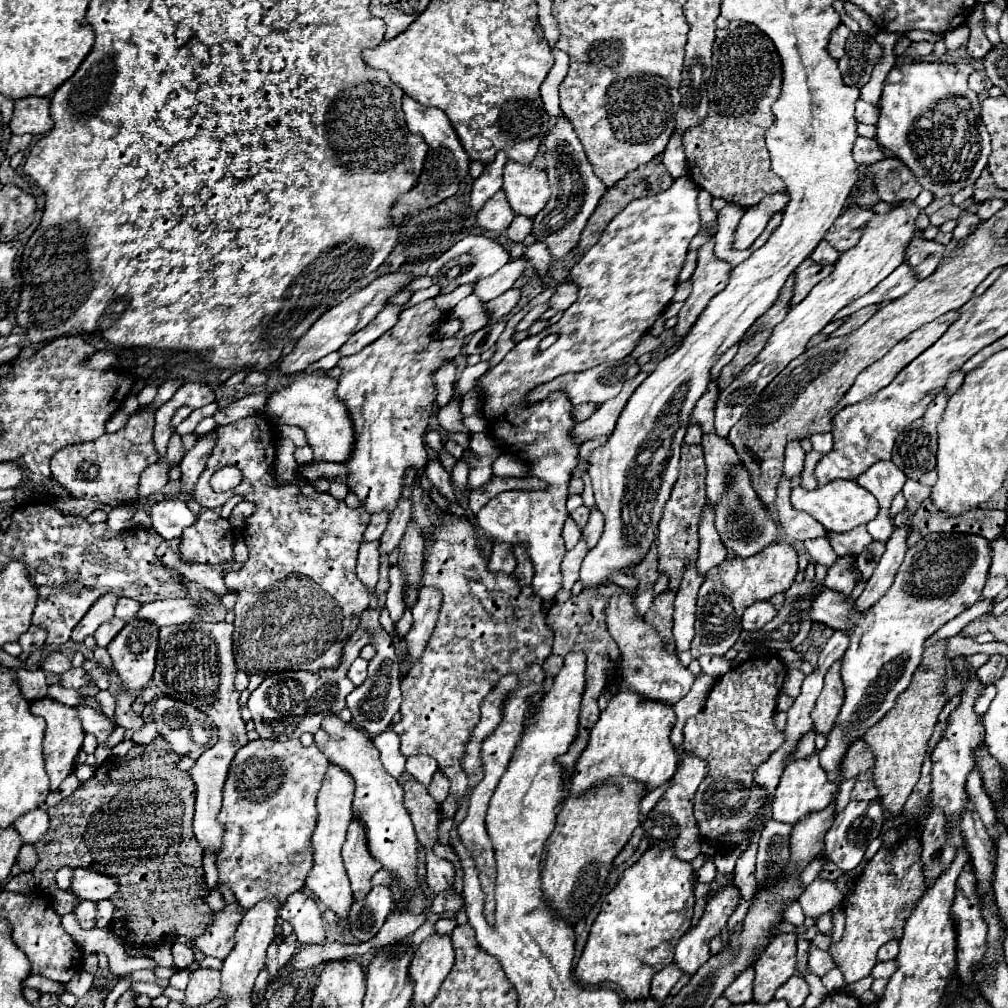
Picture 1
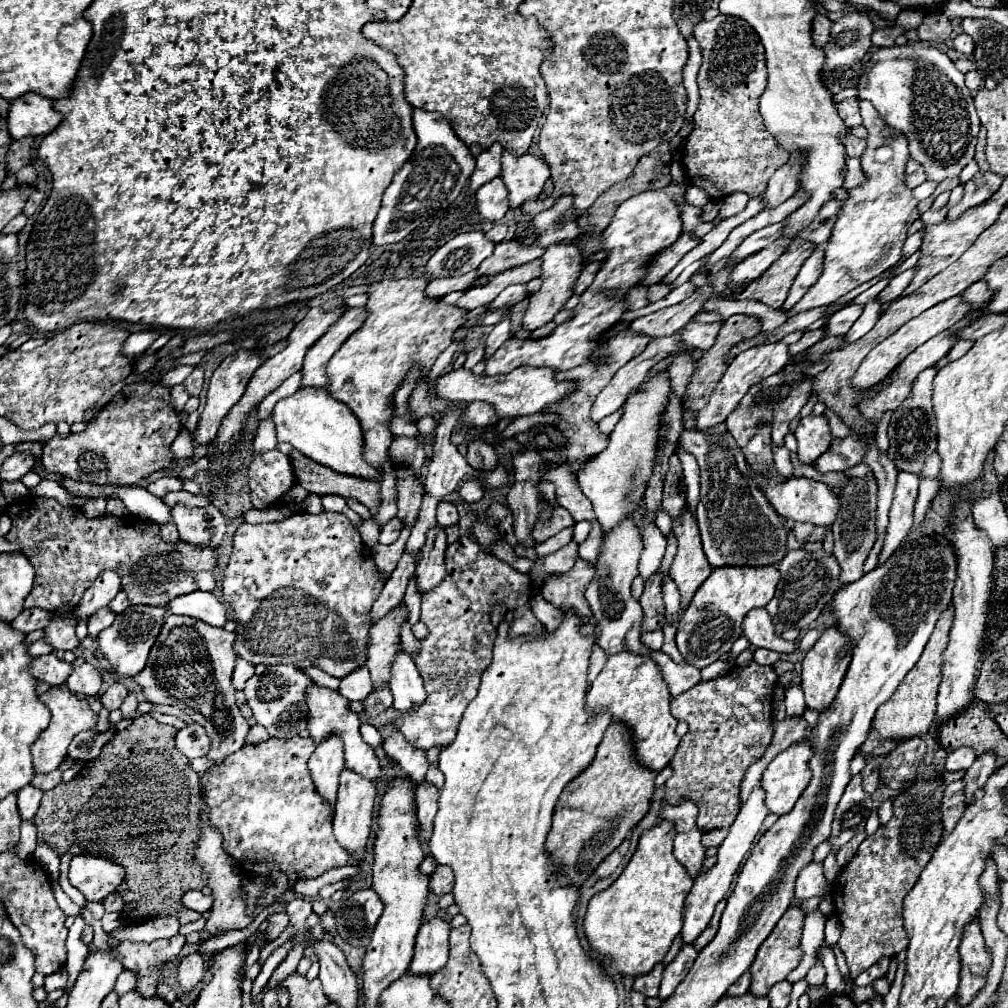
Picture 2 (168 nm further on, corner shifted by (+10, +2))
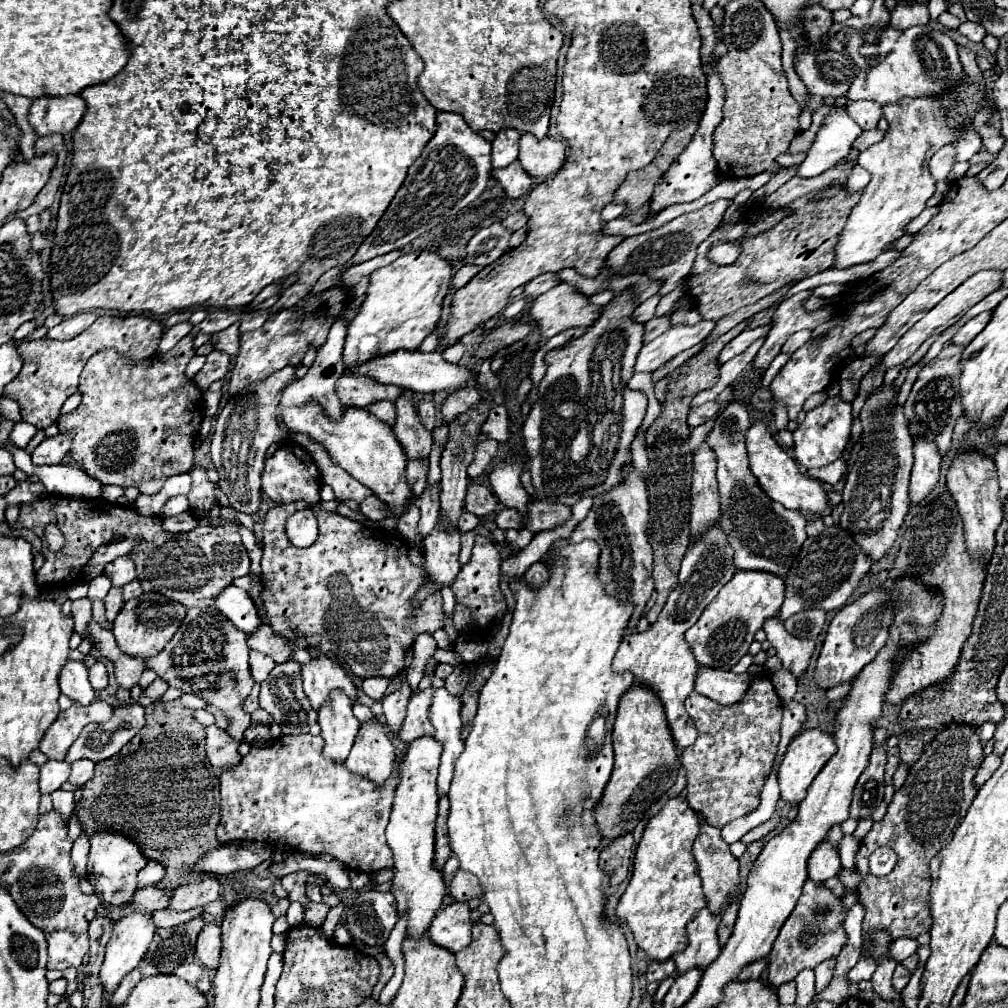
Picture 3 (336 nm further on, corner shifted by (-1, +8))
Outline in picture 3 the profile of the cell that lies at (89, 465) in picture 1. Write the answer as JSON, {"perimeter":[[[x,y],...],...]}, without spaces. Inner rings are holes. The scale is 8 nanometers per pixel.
{"perimeter":[[[188,333],[170,351],[140,361],[128,361],[128,357],[120,357],[114,349],[104,349],[88,359],[78,389],[78,393],[82,393],[82,403],[56,421],[60,433],[70,435],[74,441],[70,449],[72,459],[104,485],[136,487],[146,495],[158,493],[168,477],[190,473],[194,465],[194,441],[204,417],[202,391],[186,377],[186,365],[194,355],[194,335]]]}

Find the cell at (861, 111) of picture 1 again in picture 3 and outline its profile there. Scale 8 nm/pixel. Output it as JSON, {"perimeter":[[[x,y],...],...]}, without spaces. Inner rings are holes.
{"perimeter":[[[854,101],[848,105],[848,113],[862,129],[876,129],[882,119],[882,105],[876,101]]]}

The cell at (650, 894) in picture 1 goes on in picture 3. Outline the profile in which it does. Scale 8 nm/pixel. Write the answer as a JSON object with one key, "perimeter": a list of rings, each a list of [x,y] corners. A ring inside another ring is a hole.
{"perimeter":[[[686,797],[670,799],[646,825],[636,849],[632,879],[618,903],[616,915],[634,933],[634,939],[648,957],[664,961],[688,945],[686,925],[706,907],[702,881],[692,855],[692,843],[700,833],[700,815],[696,815]]]}

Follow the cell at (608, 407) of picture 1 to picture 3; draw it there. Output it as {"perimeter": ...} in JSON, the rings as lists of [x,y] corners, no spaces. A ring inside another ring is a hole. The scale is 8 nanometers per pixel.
{"perimeter":[[[702,319],[696,325],[672,325],[666,333],[662,333],[654,341],[646,343],[644,349],[640,349],[640,357],[636,359],[634,371],[636,373],[656,371],[660,365],[664,365],[678,353],[704,341],[714,327],[716,327],[716,321],[706,321],[706,319]]]}

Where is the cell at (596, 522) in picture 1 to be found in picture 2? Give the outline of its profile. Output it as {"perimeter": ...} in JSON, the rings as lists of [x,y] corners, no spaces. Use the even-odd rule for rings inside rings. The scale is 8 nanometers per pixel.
{"perimeter":[[[571,539],[571,543],[567,543],[565,547],[561,547],[557,553],[553,555],[547,555],[543,559],[539,559],[533,567],[533,571],[529,573],[533,583],[541,583],[543,581],[543,575],[545,573],[553,573],[553,575],[559,575],[559,573],[565,573],[573,567],[573,563],[579,559],[577,555],[577,547],[579,543],[575,539]]]}

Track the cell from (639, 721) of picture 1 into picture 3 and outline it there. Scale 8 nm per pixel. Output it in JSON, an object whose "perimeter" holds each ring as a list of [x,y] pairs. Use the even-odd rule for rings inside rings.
{"perimeter":[[[716,521],[712,529],[708,529],[702,537],[698,537],[684,555],[678,575],[678,587],[670,593],[658,619],[650,625],[648,631],[626,635],[612,663],[614,671],[626,671],[626,669],[632,671],[636,683],[650,685],[652,691],[662,699],[678,749],[692,745],[698,735],[696,729],[688,725],[688,713],[684,709],[684,701],[694,691],[696,669],[700,669],[700,665],[692,653],[692,647],[684,639],[684,633],[700,619],[702,611],[718,595],[718,591],[732,579],[736,571],[738,569],[732,563],[732,545],[728,545],[728,537],[720,529],[720,523]]]}

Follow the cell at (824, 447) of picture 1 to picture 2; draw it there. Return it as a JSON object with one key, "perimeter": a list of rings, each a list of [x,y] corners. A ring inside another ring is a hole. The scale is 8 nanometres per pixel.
{"perimeter":[[[809,415],[799,421],[795,429],[795,437],[799,443],[797,455],[801,463],[811,463],[819,455],[823,455],[831,445],[831,429],[825,415]]]}

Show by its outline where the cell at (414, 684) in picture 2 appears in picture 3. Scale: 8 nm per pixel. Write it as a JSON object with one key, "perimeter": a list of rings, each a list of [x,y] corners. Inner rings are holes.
{"perimeter":[[[434,689],[434,699],[430,707],[430,721],[436,729],[436,739],[444,745],[440,775],[438,775],[438,793],[448,795],[450,781],[454,777],[454,763],[464,749],[460,739],[462,719],[460,719],[460,697],[450,695],[446,689]]]}

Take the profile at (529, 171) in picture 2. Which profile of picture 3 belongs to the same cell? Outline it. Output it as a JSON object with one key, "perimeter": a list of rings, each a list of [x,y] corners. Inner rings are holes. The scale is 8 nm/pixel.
{"perimeter":[[[524,133],[520,139],[520,163],[526,169],[528,175],[536,177],[536,179],[546,179],[548,175],[556,175],[566,161],[566,143],[562,139],[554,139],[554,137],[544,137],[544,139],[536,139],[532,133]]]}

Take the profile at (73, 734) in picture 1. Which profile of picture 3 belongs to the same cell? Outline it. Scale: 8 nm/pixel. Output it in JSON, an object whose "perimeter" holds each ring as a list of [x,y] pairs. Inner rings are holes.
{"perimeter":[[[94,701],[92,705],[84,707],[78,703],[72,703],[70,709],[60,711],[58,719],[46,729],[42,741],[40,741],[40,751],[48,759],[64,759],[70,745],[76,741],[84,725],[88,723],[104,723],[112,717],[112,705],[106,701]]]}

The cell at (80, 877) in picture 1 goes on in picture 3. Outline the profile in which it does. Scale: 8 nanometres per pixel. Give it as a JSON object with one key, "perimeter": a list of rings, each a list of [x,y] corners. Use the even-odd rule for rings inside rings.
{"perimeter":[[[94,833],[90,837],[90,855],[88,855],[88,881],[94,887],[94,895],[100,897],[104,907],[120,907],[132,901],[132,895],[138,889],[136,875],[148,863],[144,853],[124,837],[124,833]]]}

